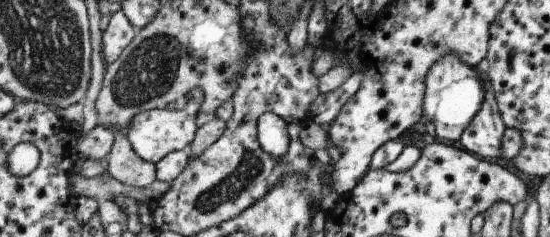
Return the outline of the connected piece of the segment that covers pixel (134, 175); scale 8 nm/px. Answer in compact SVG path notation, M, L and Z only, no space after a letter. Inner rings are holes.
M115 131L111 149L106 156L106 171L108 174L131 187L147 187L154 179L154 163L149 163L139 159L129 142L127 141L126 131Z

